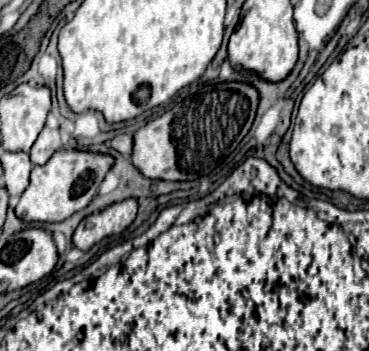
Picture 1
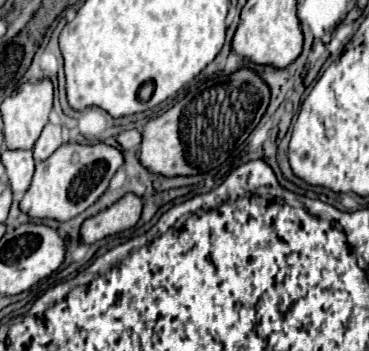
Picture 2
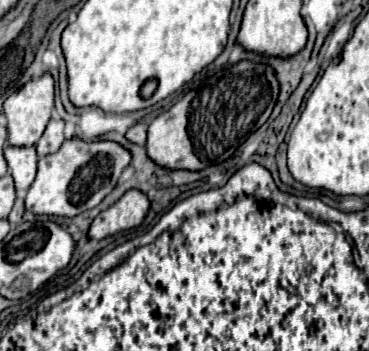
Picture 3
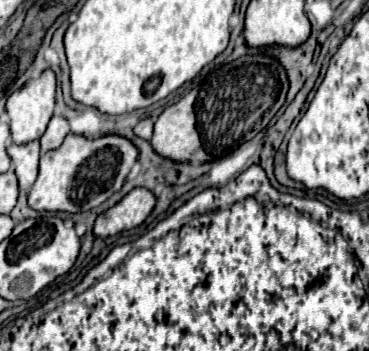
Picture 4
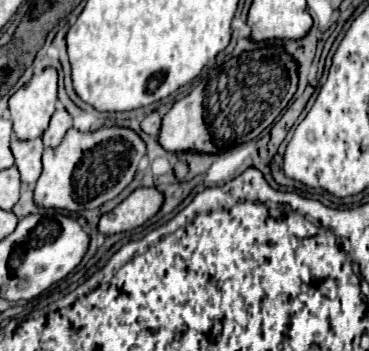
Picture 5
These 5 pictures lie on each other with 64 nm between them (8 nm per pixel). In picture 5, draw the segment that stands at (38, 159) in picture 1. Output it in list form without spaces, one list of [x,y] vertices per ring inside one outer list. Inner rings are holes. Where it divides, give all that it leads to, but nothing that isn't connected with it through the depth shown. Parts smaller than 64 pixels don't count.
[[[60,106],[60,108],[54,112],[54,116],[52,116],[52,120],[50,120],[50,126],[46,128],[46,132],[44,132],[44,136],[42,136],[44,146],[52,146],[52,148],[58,146],[58,144],[64,140],[68,128],[72,128],[72,116],[68,114],[66,108]]]

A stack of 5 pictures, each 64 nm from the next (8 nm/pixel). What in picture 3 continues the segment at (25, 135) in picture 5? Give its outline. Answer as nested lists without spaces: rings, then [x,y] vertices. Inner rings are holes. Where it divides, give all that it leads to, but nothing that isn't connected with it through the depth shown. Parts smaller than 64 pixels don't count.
[[[50,72],[26,82],[4,102],[8,140],[12,146],[32,146],[40,140],[54,108],[54,78]]]

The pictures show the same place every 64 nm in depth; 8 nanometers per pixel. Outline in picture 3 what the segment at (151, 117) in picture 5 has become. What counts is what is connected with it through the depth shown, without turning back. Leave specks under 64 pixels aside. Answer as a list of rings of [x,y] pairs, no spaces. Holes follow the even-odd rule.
[[[144,122],[134,124],[134,126],[126,132],[126,138],[132,140],[132,142],[136,142],[136,144],[144,144],[144,142],[146,142],[146,136],[148,136],[148,124],[144,124]]]

